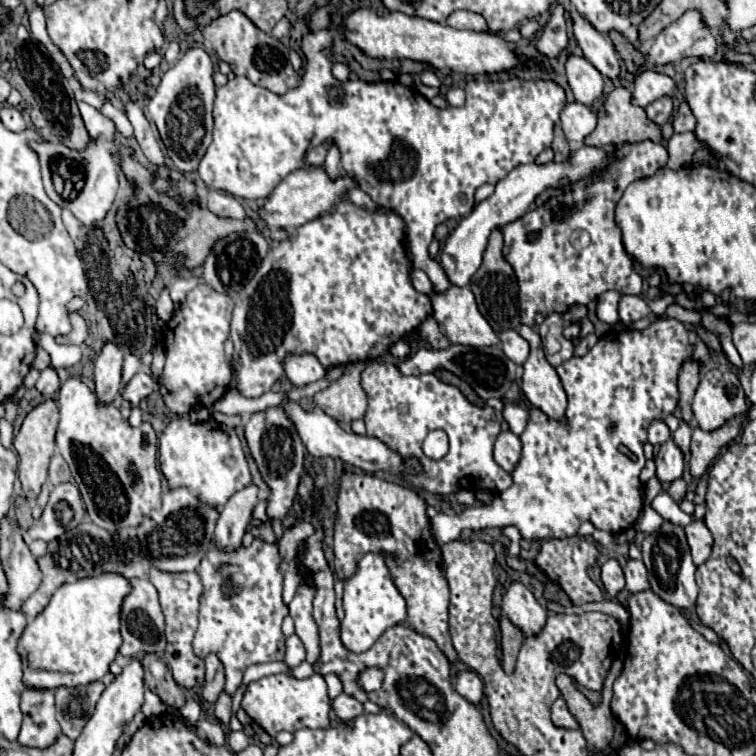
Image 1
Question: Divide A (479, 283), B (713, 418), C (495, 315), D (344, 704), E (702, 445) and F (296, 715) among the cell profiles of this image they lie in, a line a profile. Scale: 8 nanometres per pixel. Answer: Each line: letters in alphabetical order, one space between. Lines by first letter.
A C
B
D
E
F

